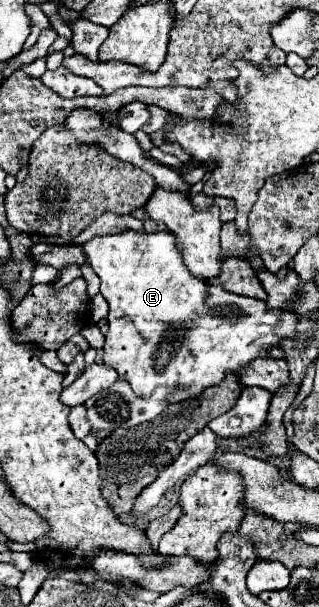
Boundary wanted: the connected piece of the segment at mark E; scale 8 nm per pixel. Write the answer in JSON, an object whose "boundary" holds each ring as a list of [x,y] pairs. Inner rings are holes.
{"boundary":[[[124,231],[116,235],[94,237],[82,245],[88,265],[100,277],[100,293],[110,305],[108,333],[104,343],[104,363],[118,371],[118,377],[128,381],[136,395],[152,395],[160,385],[176,389],[172,403],[188,397],[198,397],[208,385],[218,385],[226,373],[248,365],[256,357],[266,357],[266,349],[276,345],[280,337],[292,337],[296,315],[278,309],[268,309],[264,301],[244,295],[234,295],[226,289],[210,285],[194,277],[176,249],[172,233],[136,233]]]}

